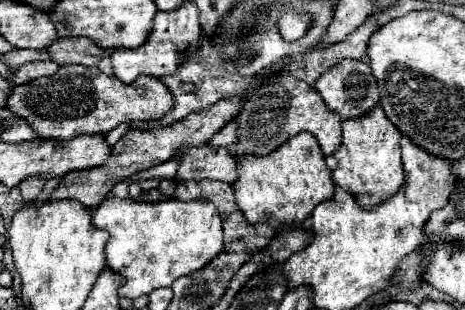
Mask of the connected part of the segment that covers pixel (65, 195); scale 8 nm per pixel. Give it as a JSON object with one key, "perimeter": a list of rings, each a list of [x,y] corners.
{"perimeter":[[[226,97],[226,101],[218,101],[218,105],[212,105],[212,109],[206,109],[202,113],[190,113],[186,121],[178,121],[178,125],[162,129],[128,129],[122,139],[112,147],[112,155],[102,167],[86,169],[86,173],[66,173],[66,177],[62,177],[58,189],[50,195],[50,199],[76,199],[86,207],[96,207],[110,193],[116,181],[122,181],[138,171],[150,169],[158,163],[172,159],[182,147],[194,147],[210,141],[210,137],[218,133],[218,129],[222,129],[230,119],[238,115],[242,101],[246,101],[246,97]]]}

